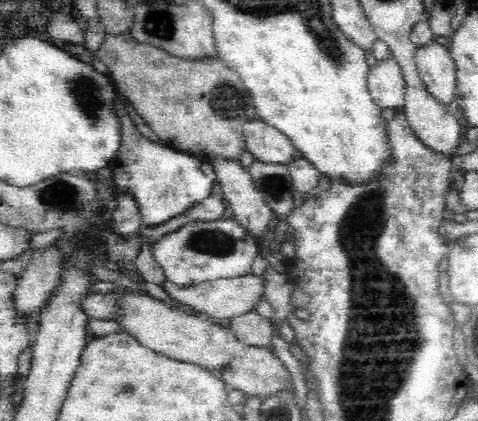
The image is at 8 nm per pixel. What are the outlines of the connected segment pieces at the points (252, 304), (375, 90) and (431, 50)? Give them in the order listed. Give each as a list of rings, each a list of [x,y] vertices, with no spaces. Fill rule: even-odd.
[[[250,272],[241,277],[221,278],[189,287],[179,287],[164,282],[163,288],[176,303],[191,306],[196,312],[202,312],[204,317],[217,321],[254,311],[258,302],[262,302],[262,298],[265,297],[266,283],[264,283],[264,277]]]
[[[394,56],[369,66],[367,82],[371,96],[382,110],[396,109],[405,103],[407,83],[401,64]]]
[[[433,40],[417,48],[415,63],[430,97],[445,105],[455,100],[456,72],[448,48]]]

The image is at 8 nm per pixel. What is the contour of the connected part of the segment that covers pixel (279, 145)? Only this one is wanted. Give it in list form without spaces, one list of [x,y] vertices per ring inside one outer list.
[[[259,118],[246,121],[243,127],[246,151],[254,161],[264,164],[293,162],[298,156],[291,140],[277,128],[271,127]]]

